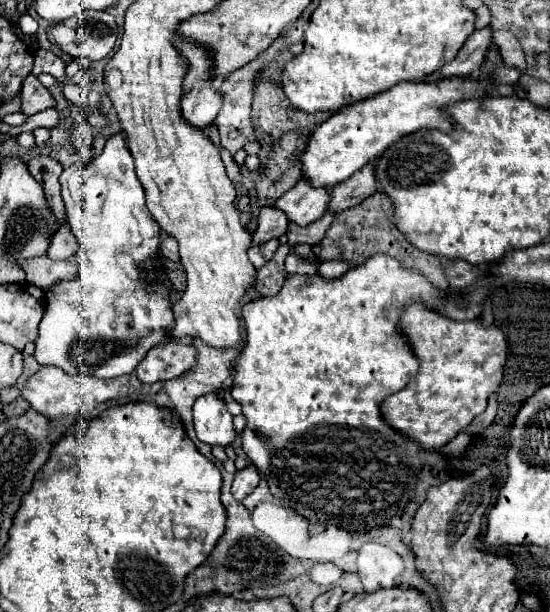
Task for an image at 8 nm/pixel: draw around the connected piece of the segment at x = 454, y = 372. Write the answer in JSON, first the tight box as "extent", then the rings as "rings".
{"extent":[380,301,506,449],"rings":[[[416,301],[404,309],[400,319],[404,335],[410,339],[410,345],[414,347],[414,353],[420,359],[420,371],[412,381],[412,387],[402,389],[396,395],[386,397],[386,401],[380,405],[382,417],[390,427],[418,439],[424,449],[440,449],[446,441],[450,441],[456,433],[466,429],[476,415],[480,415],[486,405],[488,397],[500,389],[502,375],[504,375],[504,363],[506,363],[506,339],[500,327],[496,325],[482,325],[482,319],[476,317],[472,321],[454,321],[440,313],[434,307],[428,307],[422,301]]]}

